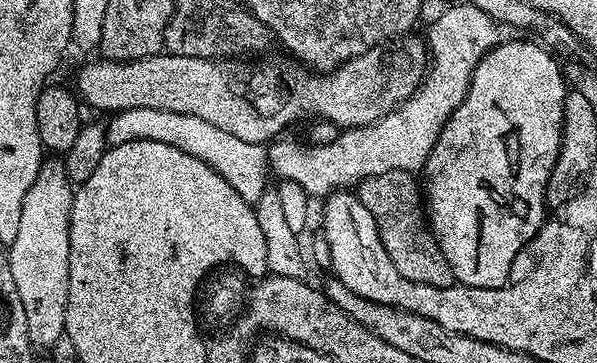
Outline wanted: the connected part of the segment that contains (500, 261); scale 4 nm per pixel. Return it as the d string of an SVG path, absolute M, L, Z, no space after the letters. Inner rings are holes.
M500 41L491 48L477 65L463 103L449 116L428 155L425 199L429 204L431 234L439 243L441 253L445 253L452 276L465 287L504 286L512 261L545 223L543 210L549 207L547 183L559 157L563 102L569 87L561 67L547 52L550 50L535 43Z

